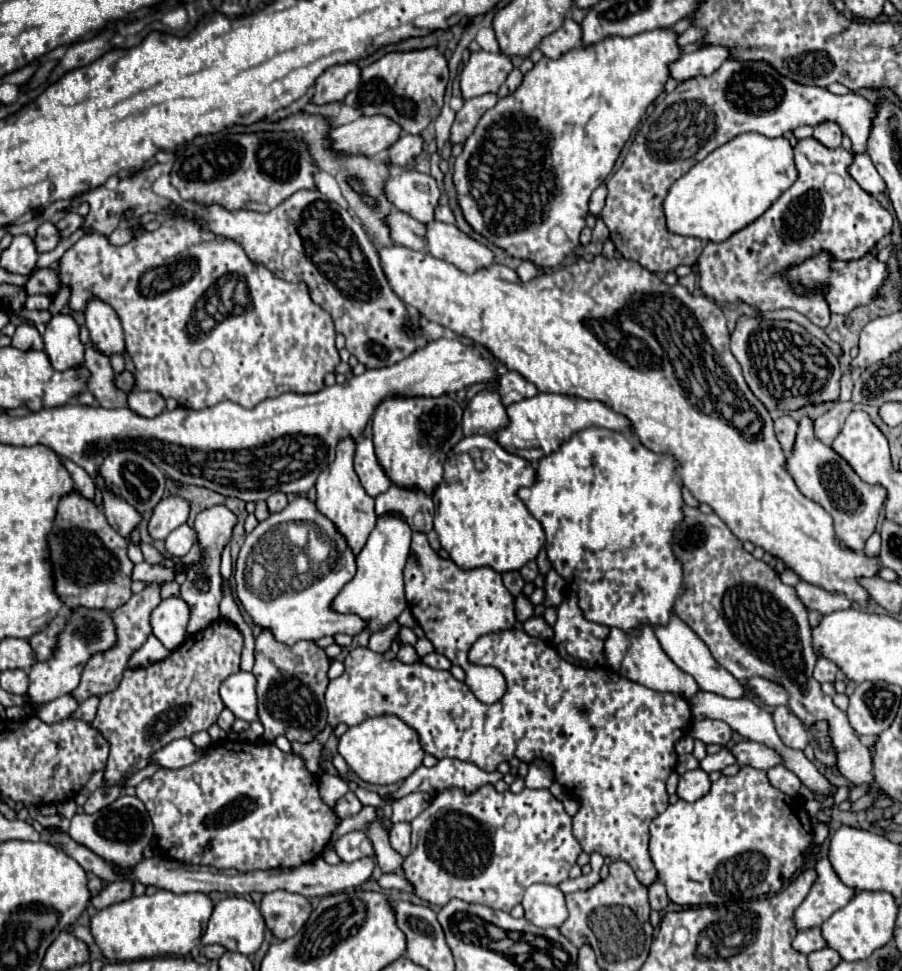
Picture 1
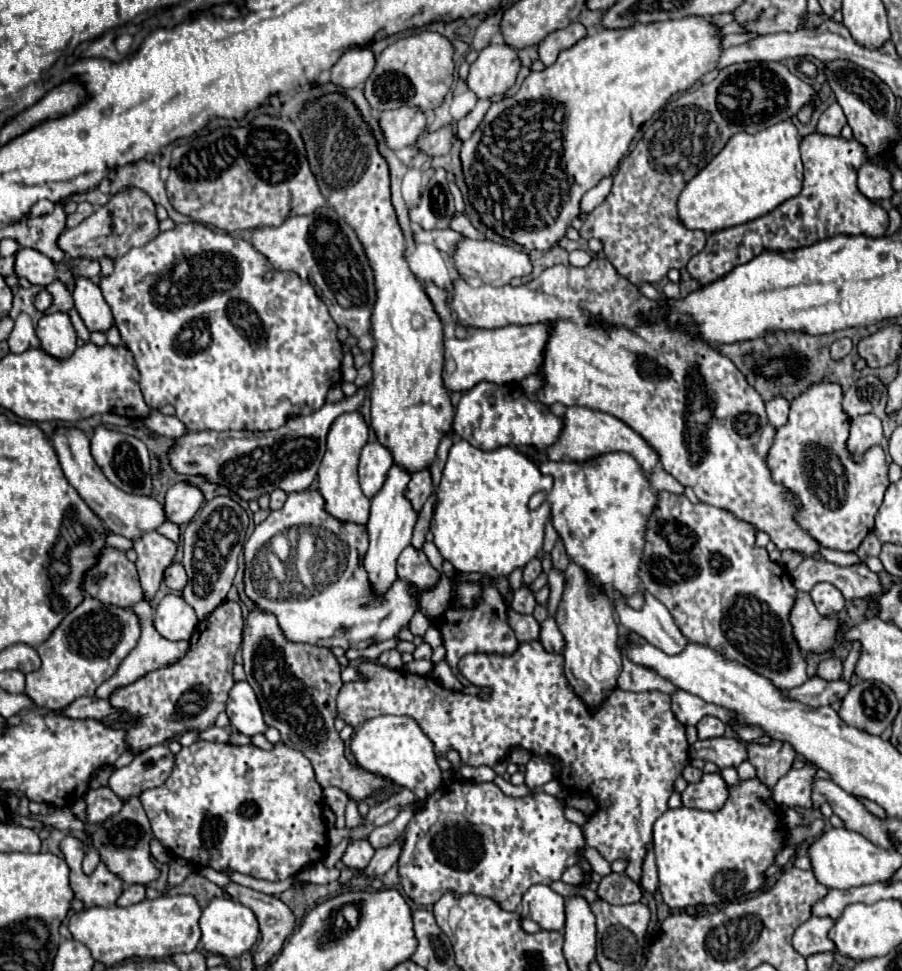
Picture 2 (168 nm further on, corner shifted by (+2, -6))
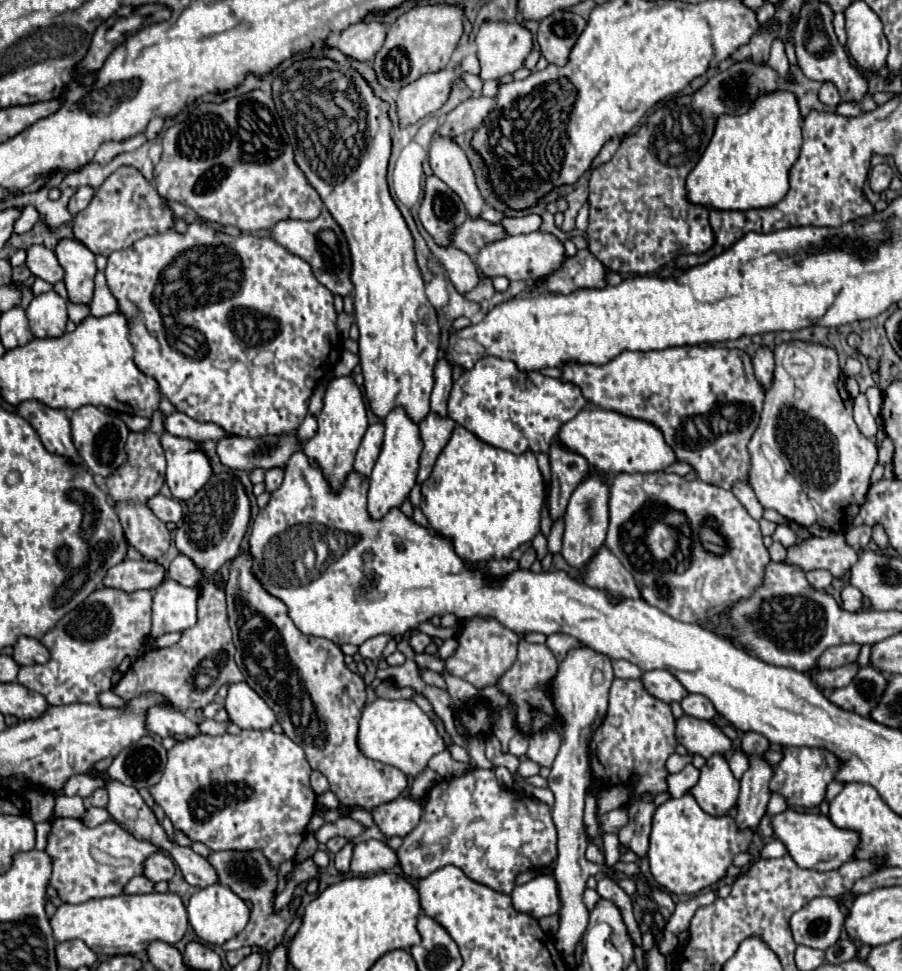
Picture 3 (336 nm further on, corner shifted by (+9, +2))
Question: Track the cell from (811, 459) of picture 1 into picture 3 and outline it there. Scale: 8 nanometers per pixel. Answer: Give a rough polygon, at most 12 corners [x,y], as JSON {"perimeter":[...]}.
{"perimeter":[[774,348],[750,486],[842,532],[876,442],[840,396],[834,348]]}

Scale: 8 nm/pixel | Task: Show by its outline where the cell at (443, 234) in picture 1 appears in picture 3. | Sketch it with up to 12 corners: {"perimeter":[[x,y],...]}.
{"perimeter":[[550,232],[506,236],[480,250],[482,274],[534,282],[566,260]]}

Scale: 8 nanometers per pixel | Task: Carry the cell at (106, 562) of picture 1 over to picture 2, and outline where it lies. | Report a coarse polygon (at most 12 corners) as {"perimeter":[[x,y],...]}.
{"perimeter":[[113,546],[99,552],[81,590],[131,608],[143,598],[135,564]]}

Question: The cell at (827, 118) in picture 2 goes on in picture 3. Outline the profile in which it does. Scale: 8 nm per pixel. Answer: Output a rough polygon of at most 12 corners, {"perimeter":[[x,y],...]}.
{"perimeter":[[832,82],[820,88],[820,100],[830,108],[842,102],[840,92]]}

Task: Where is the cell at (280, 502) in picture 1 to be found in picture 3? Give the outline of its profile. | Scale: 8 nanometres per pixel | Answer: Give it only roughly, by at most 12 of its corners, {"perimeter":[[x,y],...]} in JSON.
{"perimeter":[[270,468],[266,472],[266,490],[280,488],[284,470]]}

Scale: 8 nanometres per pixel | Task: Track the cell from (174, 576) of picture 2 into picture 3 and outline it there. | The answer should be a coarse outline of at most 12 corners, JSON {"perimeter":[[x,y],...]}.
{"perimeter":[[184,554],[176,556],[168,576],[182,586],[202,580],[200,568]]}

